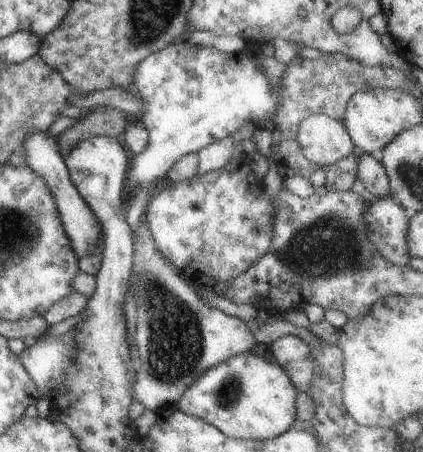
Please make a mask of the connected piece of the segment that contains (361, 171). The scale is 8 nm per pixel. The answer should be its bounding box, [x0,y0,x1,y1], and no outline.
[357,153,390,199]

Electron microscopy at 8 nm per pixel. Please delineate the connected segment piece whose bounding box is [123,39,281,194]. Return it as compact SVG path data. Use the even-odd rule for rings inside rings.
M184 40L174 41L164 48L149 54L138 63L133 78L133 89L145 102L145 110L140 117L149 130L148 144L138 154L128 159L127 171L123 178L124 194L130 194L136 186L155 183L188 153L197 153L201 148L231 134L248 121L258 126L262 119L275 115L280 97L281 82L278 87L268 82L256 64L256 57L248 56L246 50L237 54L223 53L214 47L188 48Z

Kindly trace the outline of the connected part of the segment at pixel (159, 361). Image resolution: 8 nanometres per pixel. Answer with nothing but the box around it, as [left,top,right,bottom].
[129,220,257,412]

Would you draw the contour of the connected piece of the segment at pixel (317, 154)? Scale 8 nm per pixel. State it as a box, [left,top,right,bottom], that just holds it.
[295,113,357,165]

